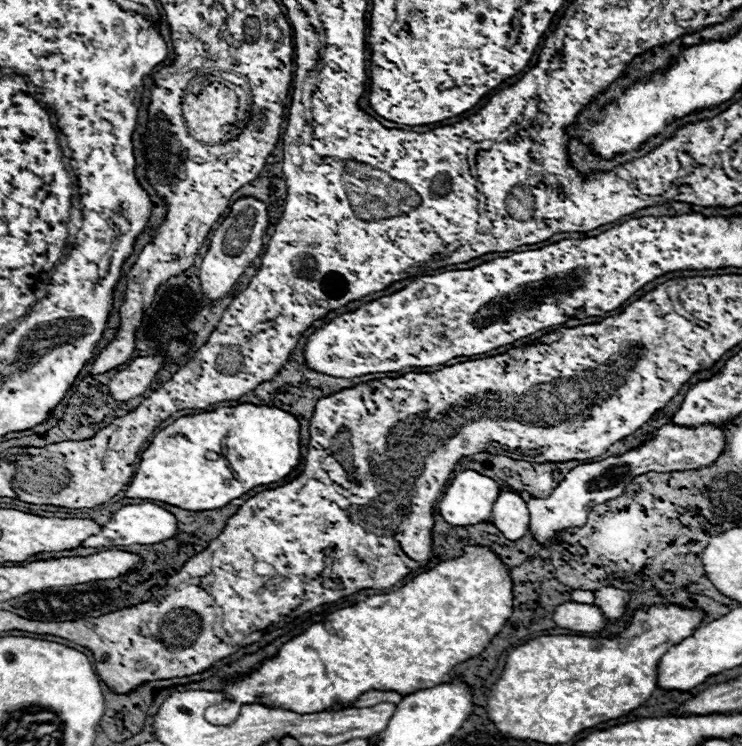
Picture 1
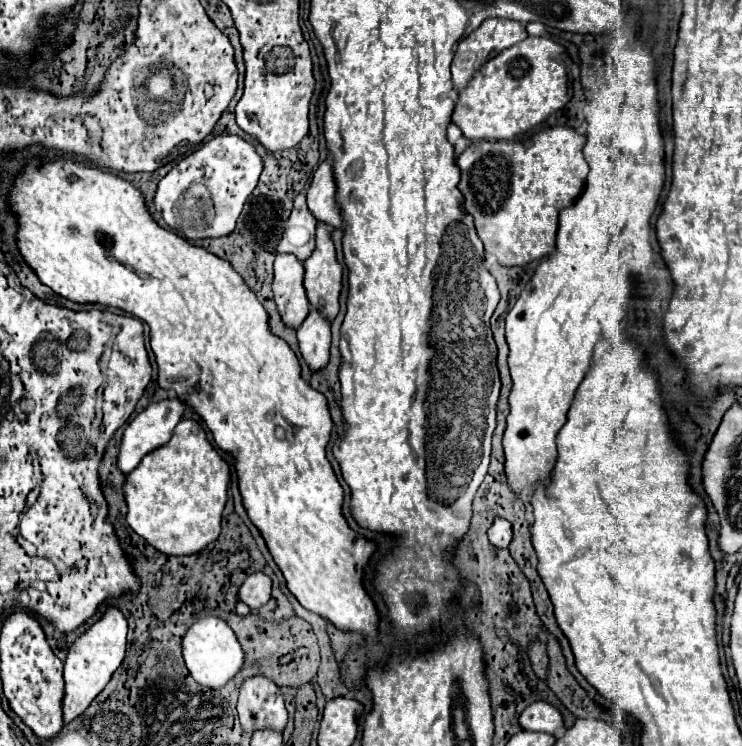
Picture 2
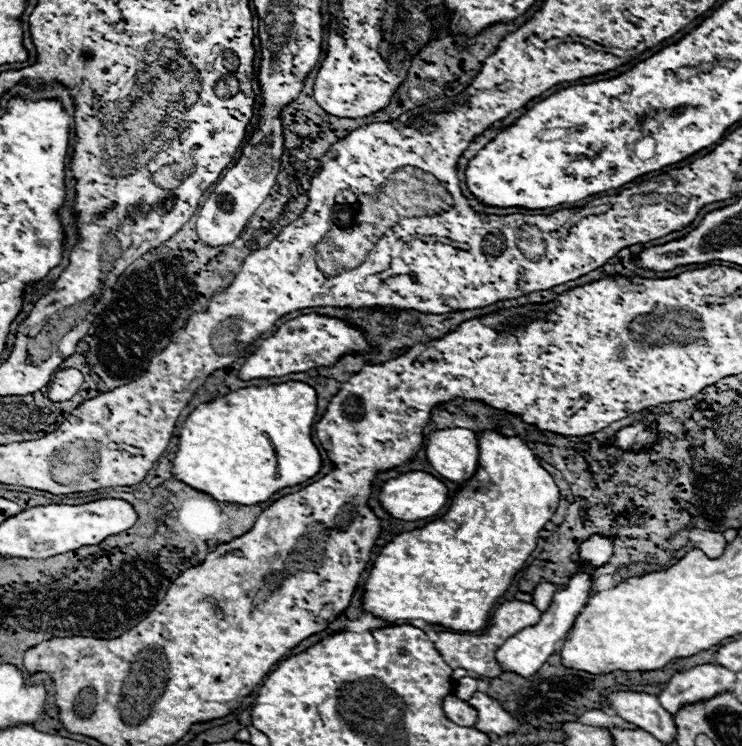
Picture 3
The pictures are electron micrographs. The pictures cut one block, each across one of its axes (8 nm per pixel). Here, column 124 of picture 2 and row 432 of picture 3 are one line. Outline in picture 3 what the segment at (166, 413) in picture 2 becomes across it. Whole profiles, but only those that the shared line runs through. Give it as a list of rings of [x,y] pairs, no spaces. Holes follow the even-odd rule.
[[[468,428],[432,430],[424,442],[426,460],[452,482],[466,482],[478,466],[476,434]]]

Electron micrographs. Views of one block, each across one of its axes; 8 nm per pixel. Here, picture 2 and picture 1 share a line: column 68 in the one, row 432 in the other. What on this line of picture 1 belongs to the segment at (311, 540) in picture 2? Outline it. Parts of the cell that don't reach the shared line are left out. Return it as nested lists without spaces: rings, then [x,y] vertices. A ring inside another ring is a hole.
[[[250,402],[238,406],[216,408],[212,412],[202,412],[194,416],[182,416],[162,432],[158,432],[150,446],[142,452],[138,470],[126,490],[128,498],[148,498],[160,500],[182,510],[216,510],[240,498],[248,490],[278,482],[286,478],[300,462],[300,422],[290,412],[274,406],[256,406]],[[208,452],[216,452],[218,460],[208,460]]]

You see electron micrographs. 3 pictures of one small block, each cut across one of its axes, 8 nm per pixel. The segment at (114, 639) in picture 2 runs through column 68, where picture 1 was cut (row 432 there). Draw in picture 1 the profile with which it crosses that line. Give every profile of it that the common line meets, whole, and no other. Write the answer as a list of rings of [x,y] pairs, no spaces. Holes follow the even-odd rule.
[[[668,422],[660,426],[658,430],[650,432],[646,442],[638,448],[626,450],[620,456],[610,456],[606,460],[600,460],[596,464],[580,464],[574,470],[570,470],[560,486],[552,492],[548,500],[544,498],[532,498],[528,502],[530,510],[530,530],[536,536],[536,540],[544,546],[548,546],[556,532],[570,528],[570,526],[584,526],[588,512],[608,502],[624,492],[624,486],[640,474],[646,472],[684,472],[684,470],[698,470],[702,466],[708,466],[710,462],[716,462],[718,454],[724,450],[724,434],[720,428],[712,424],[700,424],[696,428],[682,428],[674,422]]]

